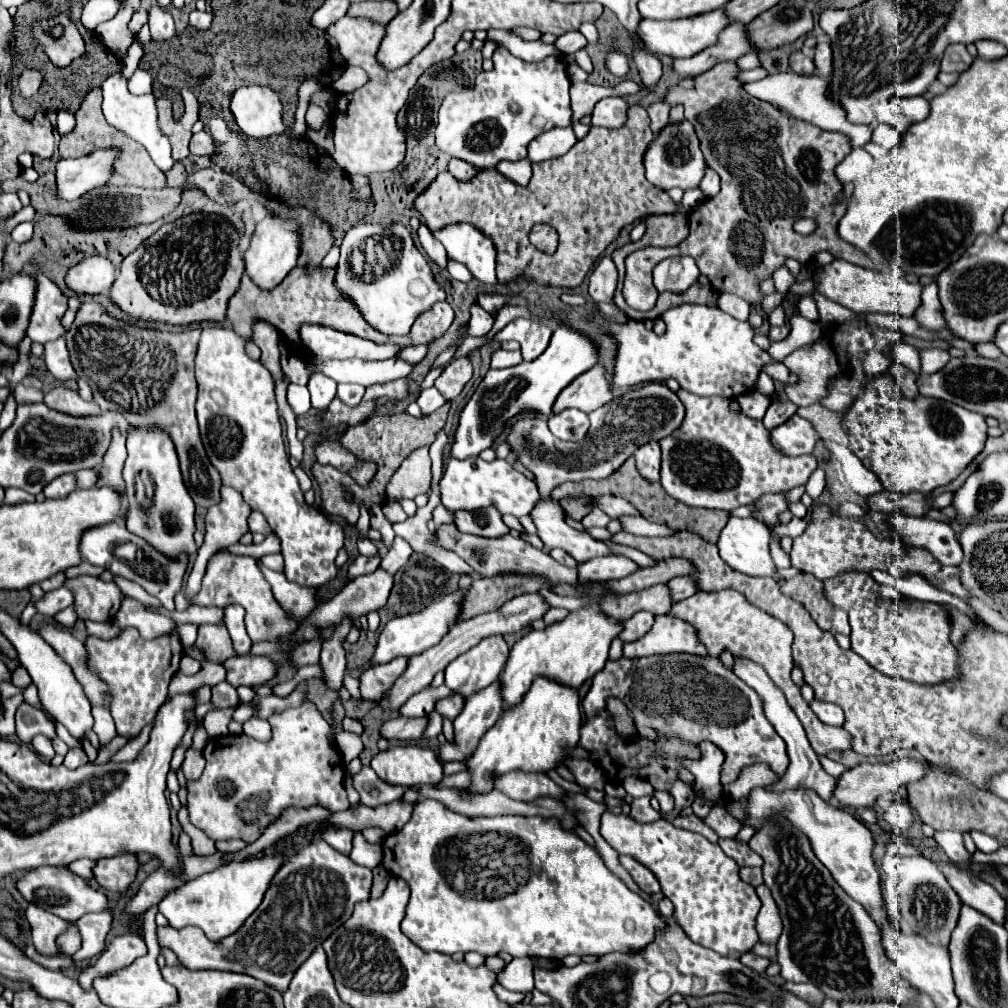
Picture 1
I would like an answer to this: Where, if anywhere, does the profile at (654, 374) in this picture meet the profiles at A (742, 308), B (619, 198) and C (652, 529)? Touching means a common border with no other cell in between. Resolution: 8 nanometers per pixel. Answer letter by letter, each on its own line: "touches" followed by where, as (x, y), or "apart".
A: touches (730, 314)
B: touches (671, 307)
C: apart

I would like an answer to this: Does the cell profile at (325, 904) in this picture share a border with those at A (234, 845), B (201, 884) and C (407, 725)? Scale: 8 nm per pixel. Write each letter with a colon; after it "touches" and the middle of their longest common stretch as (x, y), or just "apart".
A: apart
B: touches (245, 919)
C: apart

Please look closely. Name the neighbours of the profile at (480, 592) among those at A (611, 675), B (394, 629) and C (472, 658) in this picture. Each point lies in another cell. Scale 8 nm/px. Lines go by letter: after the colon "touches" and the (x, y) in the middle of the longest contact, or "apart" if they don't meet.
A: apart
B: touches (460, 606)
C: apart

